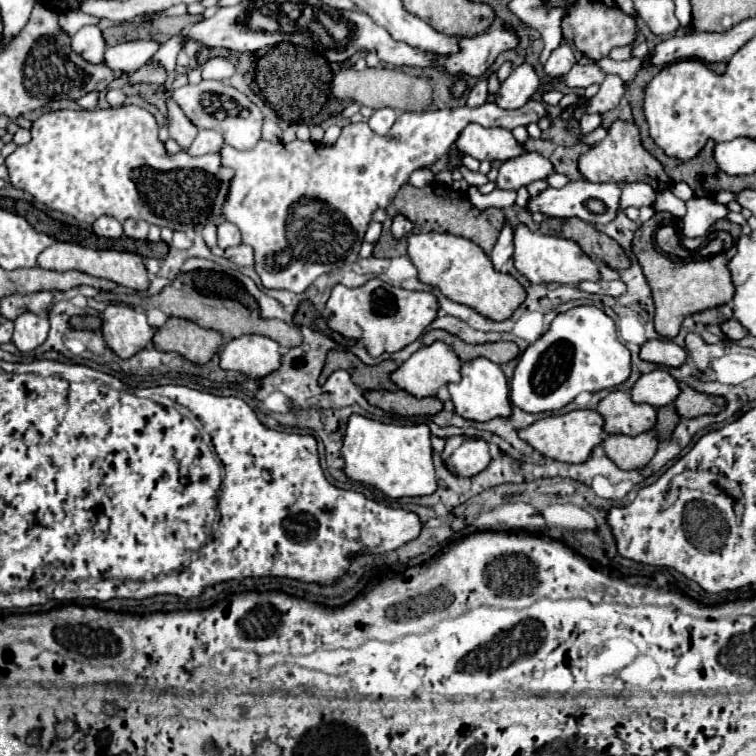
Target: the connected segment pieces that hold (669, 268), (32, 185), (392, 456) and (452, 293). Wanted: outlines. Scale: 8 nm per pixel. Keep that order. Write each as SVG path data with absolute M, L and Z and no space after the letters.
M667 213L657 215L653 219L649 219L647 223L643 223L637 231L635 231L635 239L633 239L633 253L641 265L641 271L653 291L654 310L654 327L655 331L665 337L665 339L673 339L677 337L679 329L681 329L681 319L711 309L711 307L719 307L725 305L733 299L733 283L731 283L731 273L727 269L729 259L733 257L733 251L727 253L719 253L713 255L705 261L679 261L679 259L671 259L665 253L661 253L653 241L655 237L655 219L663 219L669 217Z
M121 105L95 111L53 111L33 121L29 131L31 141L17 147L5 159L9 183L15 189L31 193L39 203L53 211L71 215L85 223L93 223L101 215L111 215L121 223L133 217L173 231L183 231L183 225L187 231L199 231L221 217L221 207L225 203L233 171L221 165L219 153L191 157L187 151L181 151L177 155L169 155L165 145L159 141L155 117L143 107Z
M351 415L341 453L345 459L343 471L347 477L373 485L391 499L431 495L437 489L433 457L431 457L433 453L431 431L423 423L393 425L393 423L373 421L361 415Z
M435 231L409 235L407 257L417 267L417 279L421 283L439 287L447 299L467 305L491 321L509 319L525 299L525 291L519 281L507 273L495 271L485 251L465 237Z

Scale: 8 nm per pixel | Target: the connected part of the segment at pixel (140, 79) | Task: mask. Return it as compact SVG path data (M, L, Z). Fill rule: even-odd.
M149 59L143 67L139 67L137 71L129 73L129 85L139 85L139 83L155 83L155 85L161 85L163 89L159 91L165 91L165 79L167 79L167 71L155 63L153 59Z

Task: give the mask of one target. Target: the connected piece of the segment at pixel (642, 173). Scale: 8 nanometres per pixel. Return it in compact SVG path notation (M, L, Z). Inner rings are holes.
M613 121L613 125L607 129L607 137L593 145L589 151L579 155L579 171L587 181L597 183L631 183L631 181L643 181L651 185L655 191L665 191L673 185L669 175L663 171L663 165L641 145L639 141L639 127L635 123L627 121Z

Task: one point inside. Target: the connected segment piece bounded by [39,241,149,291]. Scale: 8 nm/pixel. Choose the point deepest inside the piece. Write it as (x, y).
(125, 268)

